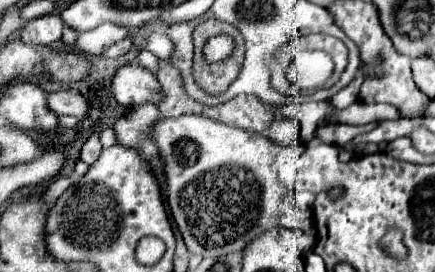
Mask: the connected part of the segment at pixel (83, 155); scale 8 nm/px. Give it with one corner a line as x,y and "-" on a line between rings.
92,134
92,136
88,138
88,142
84,144
82,152
80,152
80,160
86,162
88,166
92,166
92,164
98,160
100,152
102,152
102,144
100,144
100,140
98,140
98,134

